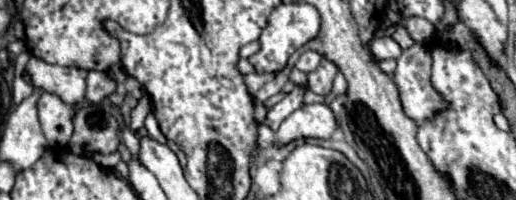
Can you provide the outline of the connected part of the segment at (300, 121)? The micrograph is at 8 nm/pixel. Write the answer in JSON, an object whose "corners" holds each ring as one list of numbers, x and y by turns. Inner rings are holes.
{"corners":[[325,103,303,105,283,121,283,125,277,131,277,143,285,145,301,137,331,139,335,129,337,129,337,119,329,105]]}

